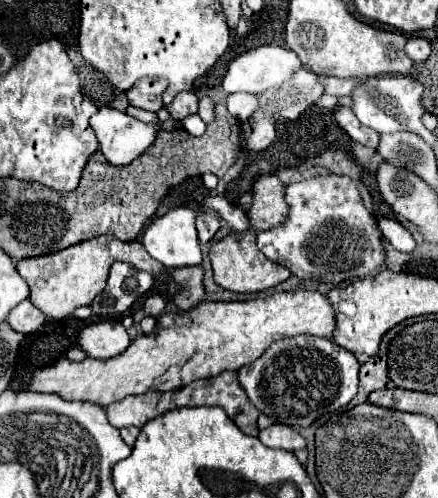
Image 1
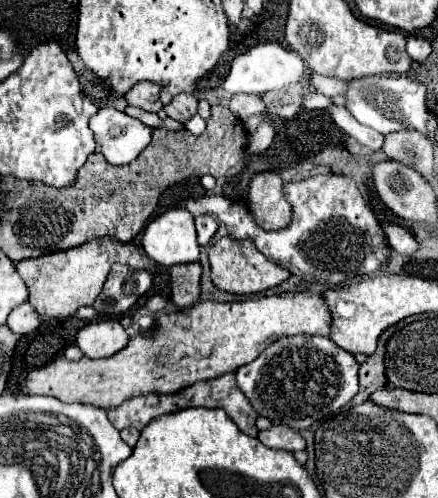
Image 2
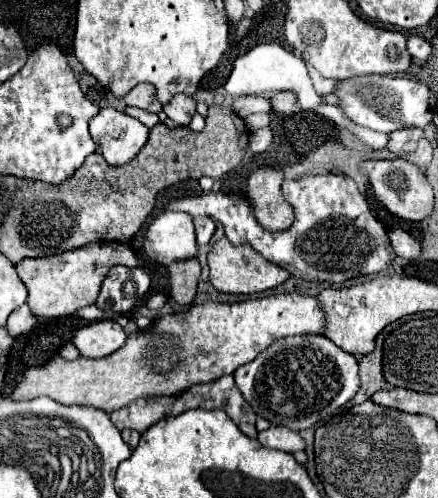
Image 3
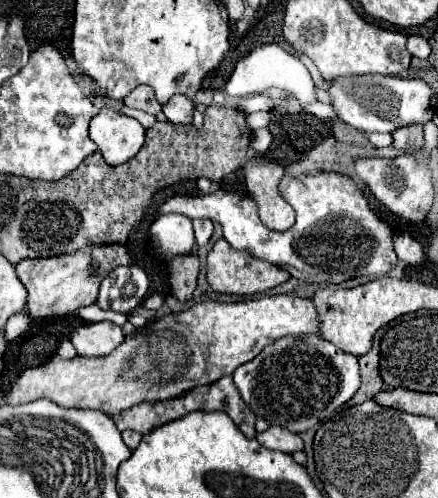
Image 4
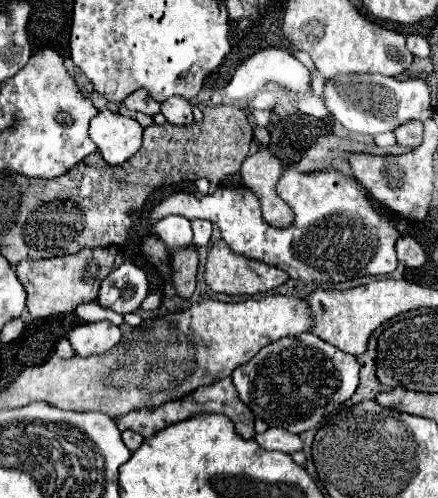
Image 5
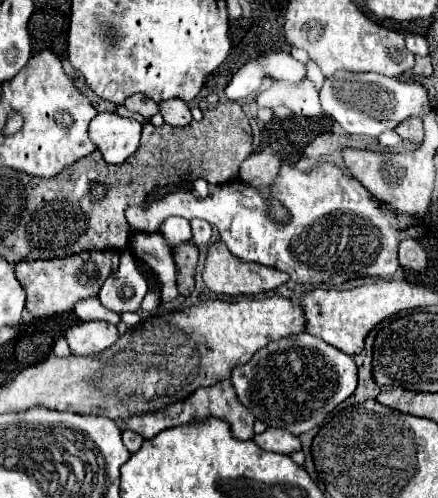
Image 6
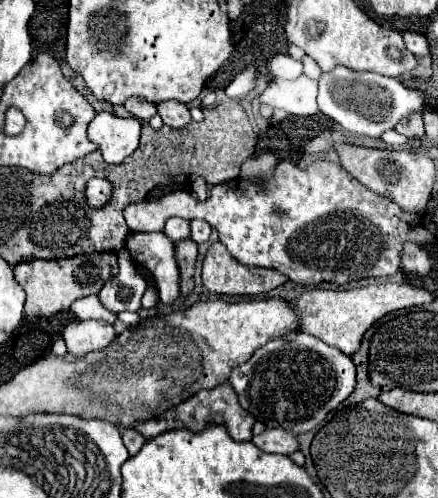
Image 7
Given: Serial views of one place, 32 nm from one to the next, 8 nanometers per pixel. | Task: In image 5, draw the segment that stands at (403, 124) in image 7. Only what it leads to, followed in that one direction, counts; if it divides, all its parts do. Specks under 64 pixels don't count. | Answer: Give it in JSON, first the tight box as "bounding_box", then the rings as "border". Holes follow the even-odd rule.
{"bounding_box":[394,122,422,150],"border":[[[412,122],[412,124],[400,126],[400,128],[394,130],[394,136],[396,136],[398,146],[414,150],[414,148],[418,148],[422,144],[422,124],[420,122]]]}

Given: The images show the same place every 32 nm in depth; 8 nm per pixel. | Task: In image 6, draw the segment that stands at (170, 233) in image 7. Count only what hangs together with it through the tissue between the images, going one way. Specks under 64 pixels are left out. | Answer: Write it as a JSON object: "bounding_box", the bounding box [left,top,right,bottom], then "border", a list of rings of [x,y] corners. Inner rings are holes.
{"bounding_box":[158,218,192,248],"border":[[[166,218],[158,232],[166,238],[166,242],[170,244],[170,248],[176,248],[180,244],[186,244],[192,240],[192,230],[190,230],[190,222],[186,218]]]}

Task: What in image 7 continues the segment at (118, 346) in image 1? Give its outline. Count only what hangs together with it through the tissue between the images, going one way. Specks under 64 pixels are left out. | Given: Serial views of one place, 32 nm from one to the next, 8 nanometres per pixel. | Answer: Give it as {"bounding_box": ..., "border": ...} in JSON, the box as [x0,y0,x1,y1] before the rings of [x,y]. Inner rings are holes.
{"bounding_box":[64,320,116,356],"border":[[[80,320],[64,328],[64,340],[70,354],[84,356],[88,352],[104,350],[116,338],[112,324],[102,320]]]}

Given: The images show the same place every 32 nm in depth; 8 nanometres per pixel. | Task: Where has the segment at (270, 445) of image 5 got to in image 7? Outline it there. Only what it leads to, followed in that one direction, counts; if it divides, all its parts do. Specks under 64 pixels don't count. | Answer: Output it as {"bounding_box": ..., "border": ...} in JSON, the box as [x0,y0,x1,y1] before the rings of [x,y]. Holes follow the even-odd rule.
{"bounding_box":[252,428,300,454],"border":[[[268,428],[266,432],[258,434],[252,438],[252,442],[262,448],[264,452],[274,452],[274,454],[292,454],[300,450],[300,444],[294,434],[284,432],[282,428]]]}

